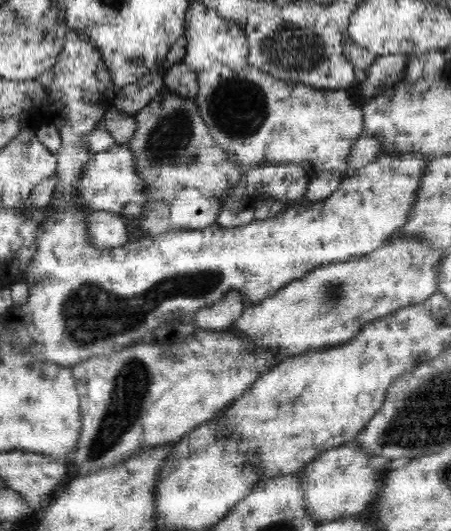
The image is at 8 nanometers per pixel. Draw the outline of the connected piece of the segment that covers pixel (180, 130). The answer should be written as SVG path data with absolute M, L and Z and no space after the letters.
M164 89L161 96L152 99L138 113L135 121L136 134L127 146L134 152L138 172L147 182L150 210L141 221L147 235L160 236L173 230L202 230L215 224L224 201L236 190L236 187L245 184L247 171L240 167L230 151L219 147L203 121L196 102L171 94L169 90Z

